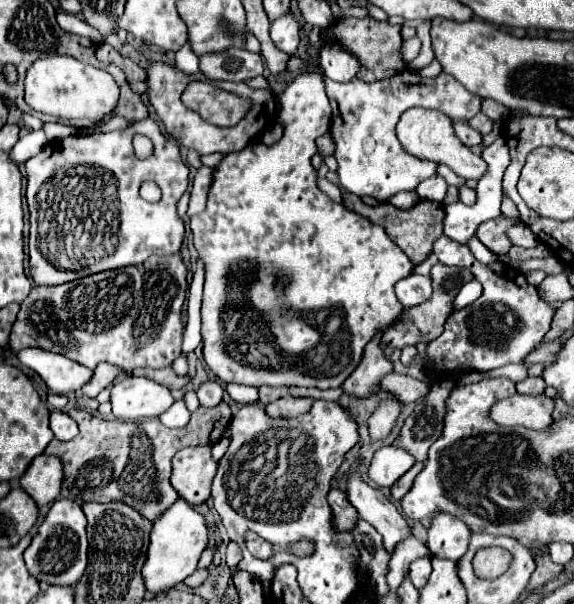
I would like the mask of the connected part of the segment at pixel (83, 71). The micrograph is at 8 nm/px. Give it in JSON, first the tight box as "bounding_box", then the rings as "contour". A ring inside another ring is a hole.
{"bounding_box":[26,55,118,119],"contour":[[[43,55],[42,59],[32,63],[32,67],[26,73],[26,103],[32,109],[42,111],[46,115],[100,119],[108,115],[108,111],[112,111],[116,101],[118,85],[114,83],[110,73],[90,67],[68,55]]]}

